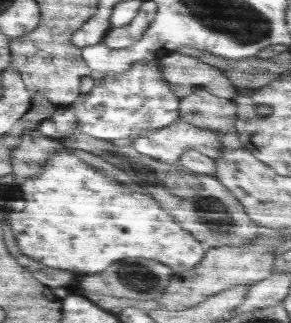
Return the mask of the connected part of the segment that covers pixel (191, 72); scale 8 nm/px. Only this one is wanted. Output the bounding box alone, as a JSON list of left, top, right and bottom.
[160,51,237,98]

